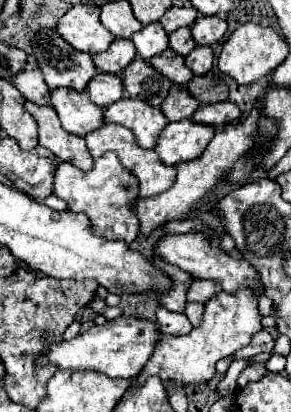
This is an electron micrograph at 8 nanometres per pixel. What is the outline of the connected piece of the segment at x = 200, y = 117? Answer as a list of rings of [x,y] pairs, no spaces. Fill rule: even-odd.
[[[215,102],[199,106],[193,114],[193,120],[199,124],[211,124],[211,126],[223,126],[229,122],[235,122],[241,116],[241,110],[233,102]]]

